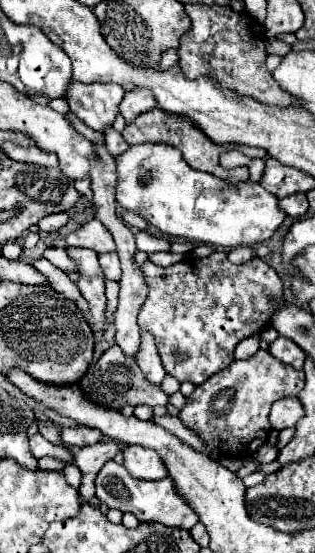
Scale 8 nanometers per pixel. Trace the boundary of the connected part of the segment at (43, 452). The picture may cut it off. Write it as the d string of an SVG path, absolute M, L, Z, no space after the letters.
M35 434L30 437L29 445L35 458L53 456L53 458L57 458L57 460L63 460L63 462L71 462L71 454L69 454L65 448L53 446L53 444L51 444L51 442L47 442L47 440L45 440L41 434Z

